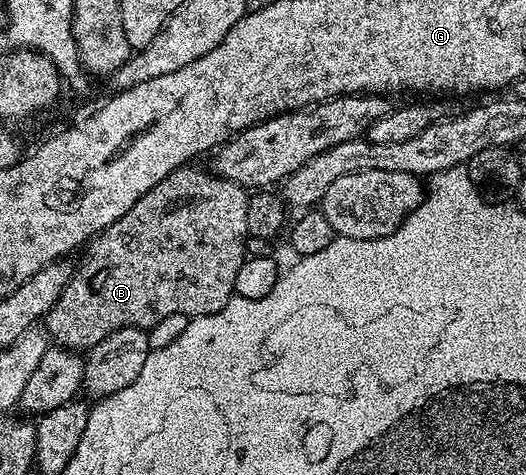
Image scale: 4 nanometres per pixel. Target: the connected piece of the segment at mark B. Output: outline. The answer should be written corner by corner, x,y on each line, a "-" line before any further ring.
216,174
208,175
203,177
202,180
189,180
186,184
173,184
174,182
156,184
151,190
147,190
147,194
143,194
143,198
139,198
139,202
135,202
135,206
131,206
131,210
127,214
123,214
121,220
105,229
84,249
84,252
86,251
85,261
82,262
81,268
79,264
69,280
69,285
61,291
61,297
57,300
57,305
47,313
43,320
48,335
60,347
70,350
82,350
81,348
91,350
96,344
103,342
112,332
117,332
120,328
143,328
148,330
155,326
155,322
167,318
167,314
183,314
190,318
215,314
234,296
235,276
247,257
247,241
250,239
247,230
247,210
249,209
251,196
246,189
235,182
223,180

